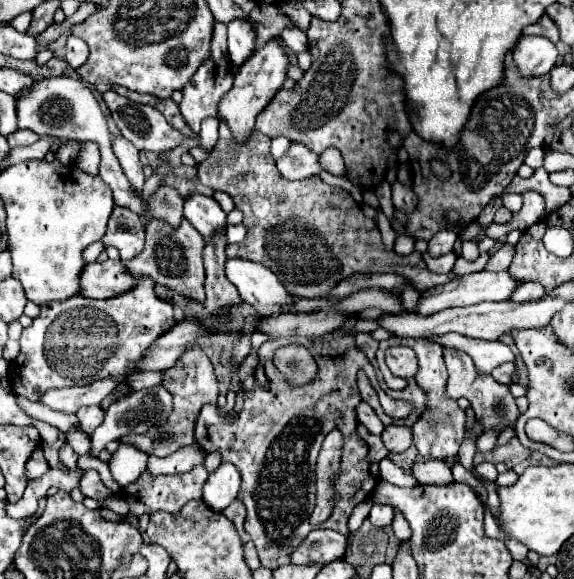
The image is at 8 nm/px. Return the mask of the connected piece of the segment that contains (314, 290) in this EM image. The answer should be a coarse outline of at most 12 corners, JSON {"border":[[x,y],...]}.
{"border":[[224,120],[198,179],[226,191],[264,263],[296,297],[354,273],[426,291],[456,275],[386,251],[348,191],[278,173],[270,139]]}

